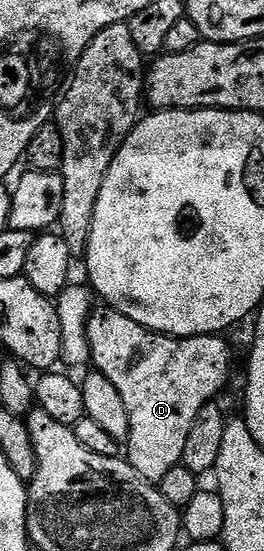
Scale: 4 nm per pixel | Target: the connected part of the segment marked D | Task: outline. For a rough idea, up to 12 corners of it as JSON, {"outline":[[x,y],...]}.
{"outline":[[89,314],[92,368],[131,423],[128,462],[159,483],[229,381],[226,338]]}

